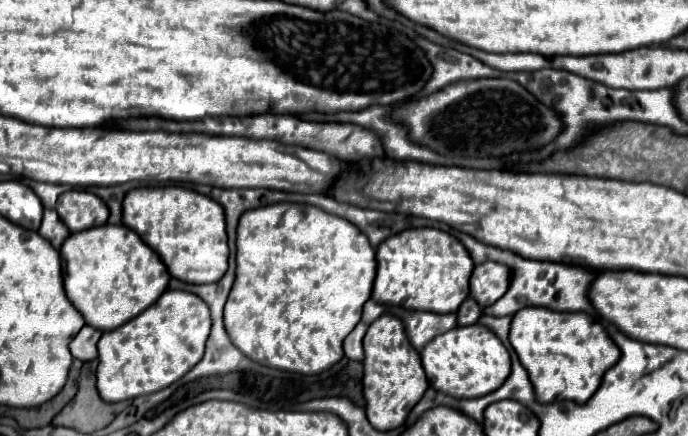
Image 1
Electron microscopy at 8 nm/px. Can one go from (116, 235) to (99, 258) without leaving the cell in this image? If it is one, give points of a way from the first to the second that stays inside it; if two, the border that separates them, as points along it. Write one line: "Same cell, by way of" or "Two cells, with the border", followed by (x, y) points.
Same cell, by way of (98, 257)

